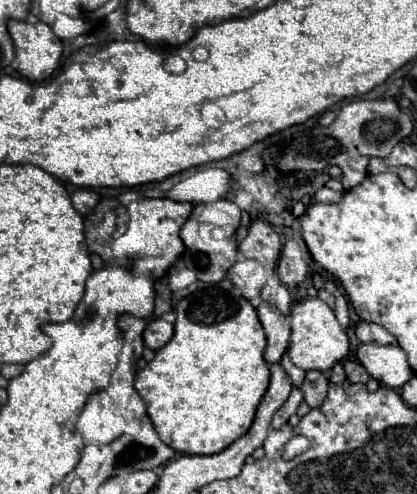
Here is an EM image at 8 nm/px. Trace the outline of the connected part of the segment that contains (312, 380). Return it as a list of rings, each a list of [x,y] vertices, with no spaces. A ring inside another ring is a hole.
[[[308,371],[306,377],[304,377],[304,383],[300,387],[300,391],[304,395],[304,401],[310,407],[316,407],[324,401],[326,389],[328,389],[328,379],[322,371]]]

